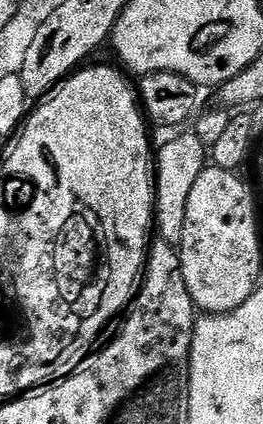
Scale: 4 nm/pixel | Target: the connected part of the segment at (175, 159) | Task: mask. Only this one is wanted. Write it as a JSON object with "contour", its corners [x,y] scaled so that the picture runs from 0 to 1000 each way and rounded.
{"contour":[[[730,314],[646,328],[593,356],[593,410],[586,415],[586,526],[593,554],[620,573],[688,585],[700,559],[700,512],[715,512],[715,465],[745,417],[791,389],[791,349]]]}

